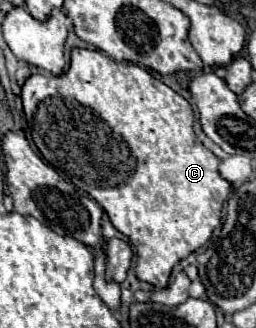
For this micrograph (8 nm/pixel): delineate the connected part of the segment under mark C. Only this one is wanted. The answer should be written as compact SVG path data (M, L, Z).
M72 49L72 61L70 61L70 69L64 71L62 75L32 75L26 79L24 87L22 87L22 103L24 103L24 115L32 133L32 139L38 147L38 151L42 153L42 157L58 171L64 173L78 189L84 189L90 193L90 197L106 211L106 215L110 217L112 225L124 233L130 243L136 247L136 255L138 255L138 263L136 263L136 277L140 281L152 283L154 287L166 287L168 279L170 279L170 271L172 267L188 257L192 251L196 251L198 247L202 247L212 231L218 227L220 215L222 215L222 207L224 201L228 199L232 187L226 179L220 177L218 173L218 159L196 139L192 123L194 123L194 115L192 115L192 107L190 103L178 95L176 91L172 91L170 87L166 87L162 81L154 79L146 69L134 65L134 63L118 63L114 59L110 59L108 55L104 55L102 51L96 49Z

